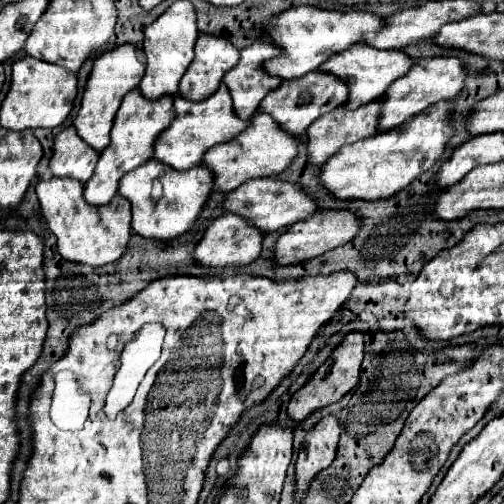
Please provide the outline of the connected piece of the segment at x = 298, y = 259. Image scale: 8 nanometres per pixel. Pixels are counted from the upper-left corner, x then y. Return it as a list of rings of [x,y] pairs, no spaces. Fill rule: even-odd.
[[[317,211],[313,215],[309,215],[303,221],[297,221],[295,225],[291,225],[275,243],[273,249],[273,257],[277,265],[297,265],[303,261],[309,261],[313,257],[319,257],[347,241],[351,241],[351,237],[355,237],[357,233],[357,223],[355,215],[349,211]]]

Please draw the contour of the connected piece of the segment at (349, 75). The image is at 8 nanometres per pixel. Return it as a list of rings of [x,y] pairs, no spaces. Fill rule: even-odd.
[[[351,45],[349,49],[343,49],[339,53],[335,53],[335,57],[329,57],[319,71],[323,73],[333,73],[335,77],[339,77],[347,87],[349,87],[349,97],[345,101],[347,109],[357,109],[359,105],[367,105],[379,97],[383,97],[383,93],[387,91],[387,87],[403,77],[407,73],[407,69],[411,69],[413,59],[409,59],[403,51],[383,51],[383,49],[375,49],[371,45]]]

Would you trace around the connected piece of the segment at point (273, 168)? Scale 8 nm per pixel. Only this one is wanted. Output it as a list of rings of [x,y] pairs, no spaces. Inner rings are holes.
[[[259,113],[251,119],[247,129],[243,129],[233,141],[209,149],[203,155],[201,165],[205,165],[213,173],[213,189],[221,193],[229,193],[249,179],[279,175],[295,159],[297,147],[299,141],[293,139],[289,133],[279,133],[279,125],[273,121],[273,117],[269,117],[267,113]]]

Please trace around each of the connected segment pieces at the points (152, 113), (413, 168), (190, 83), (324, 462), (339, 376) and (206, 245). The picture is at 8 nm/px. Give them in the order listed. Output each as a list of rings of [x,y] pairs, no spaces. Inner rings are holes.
[[[137,89],[127,93],[127,97],[123,97],[121,101],[121,107],[115,117],[115,125],[111,129],[111,145],[107,145],[107,149],[101,151],[93,177],[83,185],[85,201],[89,205],[107,205],[107,201],[111,201],[117,195],[119,179],[153,157],[153,143],[171,121],[173,121],[171,97],[161,97],[157,101],[151,101],[151,99],[143,99]]]
[[[441,101],[439,105],[427,107],[423,113],[411,117],[391,131],[377,133],[375,137],[367,137],[365,141],[357,141],[353,145],[345,145],[323,165],[319,183],[333,195],[333,199],[341,201],[377,201],[393,197],[443,155],[445,143],[453,135],[449,107],[451,101]]]
[[[199,35],[195,43],[195,59],[179,83],[179,95],[189,101],[211,97],[223,75],[239,61],[239,49],[227,39],[215,35]]]
[[[335,415],[323,417],[309,433],[305,443],[301,445],[295,473],[297,473],[297,485],[295,485],[295,501],[301,501],[307,491],[309,483],[315,479],[317,473],[327,469],[335,455],[337,455],[337,443],[339,443],[339,423]]]
[[[349,333],[349,335],[345,335],[343,343],[333,351],[333,355],[327,359],[327,363],[321,365],[315,371],[315,375],[291,397],[291,401],[287,405],[289,419],[293,423],[301,423],[313,411],[341,401],[343,395],[347,395],[353,387],[357,387],[359,375],[361,375],[361,361],[363,361],[363,333]]]
[[[231,213],[221,215],[207,227],[205,235],[201,237],[201,241],[197,243],[197,247],[193,251],[193,259],[201,267],[215,267],[215,269],[243,267],[243,265],[249,265],[251,261],[255,261],[259,257],[261,241],[263,241],[263,233],[259,233],[259,229],[249,227],[243,219],[239,219]]]

